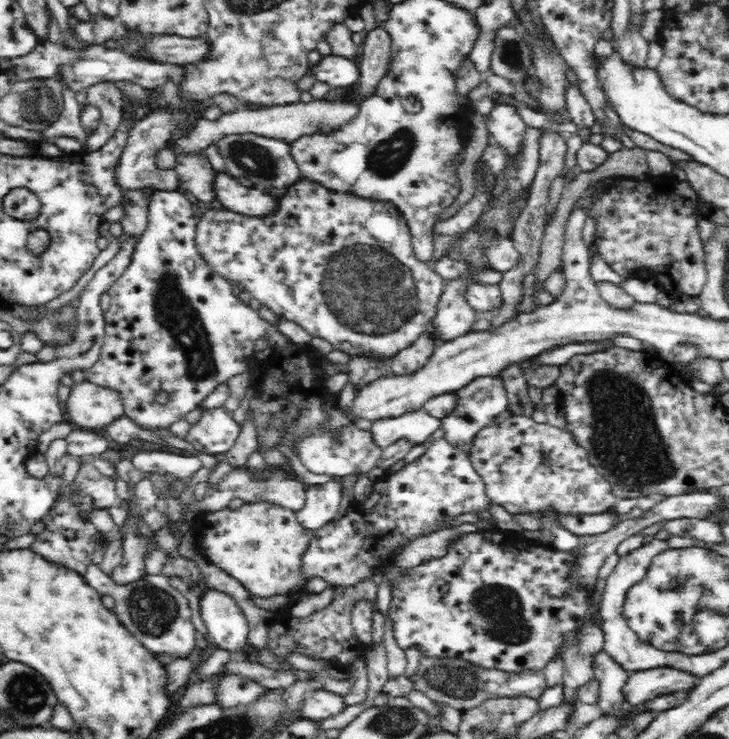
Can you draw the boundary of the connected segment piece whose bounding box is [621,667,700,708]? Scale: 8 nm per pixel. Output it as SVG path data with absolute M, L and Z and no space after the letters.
M669 667L648 668L628 674L626 684L622 686L621 696L624 703L634 708L676 690L690 691L697 685L699 679Z

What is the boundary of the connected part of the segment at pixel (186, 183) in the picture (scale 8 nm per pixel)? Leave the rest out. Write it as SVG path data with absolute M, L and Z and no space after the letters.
M178 155L175 171L179 190L204 206L216 200L212 187L215 172L204 155Z

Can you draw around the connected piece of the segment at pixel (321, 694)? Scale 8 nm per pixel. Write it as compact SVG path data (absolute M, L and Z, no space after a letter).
M317 690L300 702L299 714L303 719L323 721L344 710L344 700L337 694Z

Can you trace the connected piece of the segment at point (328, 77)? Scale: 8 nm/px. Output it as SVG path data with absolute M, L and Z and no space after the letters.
M332 53L321 55L317 63L310 63L307 71L318 82L325 82L336 88L354 86L359 80L360 74L358 62Z

